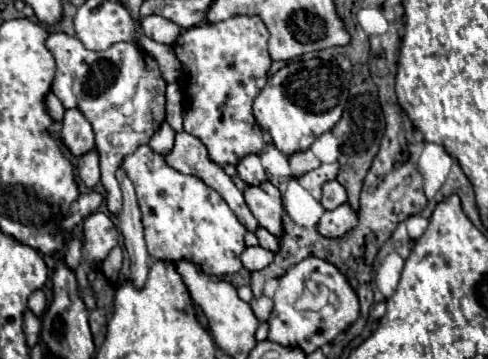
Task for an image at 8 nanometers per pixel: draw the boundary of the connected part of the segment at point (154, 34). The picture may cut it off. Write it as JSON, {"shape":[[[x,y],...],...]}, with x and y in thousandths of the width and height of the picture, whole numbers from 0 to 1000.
{"shape":[[[299,45],[287,61],[287,84],[295,100],[328,117],[328,123],[357,123],[365,95],[369,95],[369,72],[352,67],[348,56],[332,50],[332,45]]]}

